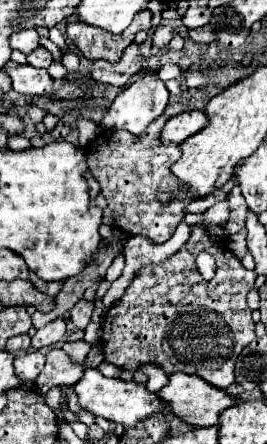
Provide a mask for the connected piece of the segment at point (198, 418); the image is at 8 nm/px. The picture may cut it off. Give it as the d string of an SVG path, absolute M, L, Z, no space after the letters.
M183 372L171 374L169 384L159 390L159 396L171 404L175 416L193 426L215 426L219 414L239 402L239 398L207 384L201 376Z

